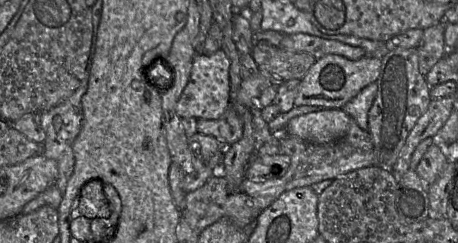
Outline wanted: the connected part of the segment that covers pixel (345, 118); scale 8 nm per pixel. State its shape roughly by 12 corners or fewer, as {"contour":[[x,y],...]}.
{"contour":[[321,109],[290,119],[283,133],[323,144],[342,138],[350,116]]}

